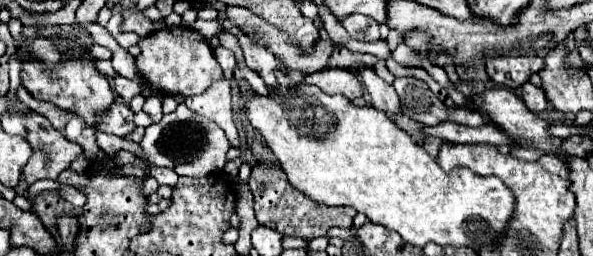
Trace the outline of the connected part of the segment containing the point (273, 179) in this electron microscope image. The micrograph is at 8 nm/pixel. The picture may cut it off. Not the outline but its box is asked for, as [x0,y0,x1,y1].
[248,163,356,239]

